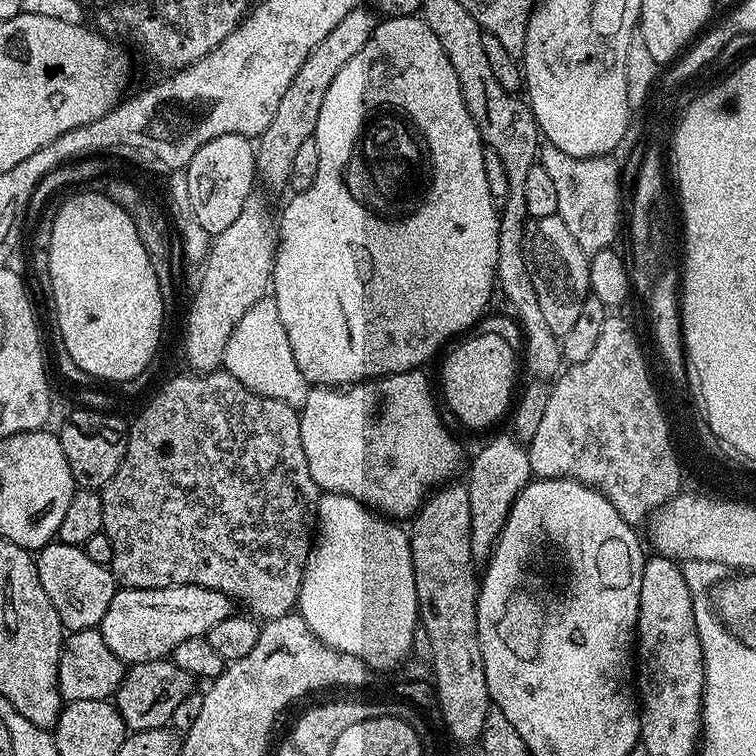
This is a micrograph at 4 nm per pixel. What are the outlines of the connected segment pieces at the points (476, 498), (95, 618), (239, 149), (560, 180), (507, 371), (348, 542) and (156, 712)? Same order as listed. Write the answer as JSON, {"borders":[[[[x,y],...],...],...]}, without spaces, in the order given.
{"borders":[[[[496,436],[476,457],[468,468],[466,487],[470,494],[470,550],[477,565],[487,565],[496,548],[496,540],[506,526],[506,518],[518,494],[533,479],[527,447],[508,436]]],[[[49,542],[35,553],[34,559],[38,582],[42,582],[42,590],[46,590],[54,610],[58,610],[58,618],[64,623],[65,629],[77,632],[99,626],[118,590],[111,567],[93,562],[83,547],[59,542]]],[[[222,134],[222,138],[206,142],[206,146],[202,146],[202,150],[190,158],[186,171],[190,186],[190,207],[198,226],[202,226],[209,237],[222,234],[222,230],[226,230],[226,226],[232,225],[234,218],[238,218],[242,202],[246,202],[257,183],[253,141],[238,134]]],[[[551,146],[541,147],[538,157],[558,194],[556,215],[566,222],[566,230],[574,234],[574,242],[589,254],[613,247],[620,232],[620,168],[612,159],[611,155],[574,158]]],[[[475,334],[461,339],[456,349],[444,360],[440,384],[444,387],[444,400],[448,408],[468,428],[488,428],[509,411],[516,388],[517,349],[510,347],[495,334]]],[[[326,492],[321,495],[316,507],[316,527],[314,529],[314,539],[312,550],[308,554],[308,561],[304,567],[304,577],[300,583],[300,599],[298,601],[298,615],[304,619],[306,626],[312,633],[320,639],[323,644],[330,646],[339,652],[350,654],[358,658],[369,669],[392,668],[395,664],[400,664],[408,656],[408,651],[412,648],[412,639],[418,636],[418,613],[416,611],[416,583],[414,582],[414,566],[412,565],[412,551],[408,541],[408,532],[405,531],[397,521],[381,516],[380,513],[367,508],[362,502],[350,498],[346,494],[337,492]]],[[[171,658],[151,660],[131,665],[124,673],[124,681],[116,688],[114,703],[118,714],[122,714],[124,727],[129,733],[163,728],[169,723],[174,710],[194,691],[194,677]]]]}

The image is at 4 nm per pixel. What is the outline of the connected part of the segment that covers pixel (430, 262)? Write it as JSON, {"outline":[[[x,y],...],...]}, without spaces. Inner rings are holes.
{"outline":[[[416,14],[393,16],[381,19],[377,23],[370,42],[366,42],[366,46],[362,46],[362,50],[358,50],[358,54],[354,54],[354,58],[350,58],[350,62],[346,62],[342,70],[338,70],[334,82],[330,82],[330,90],[326,90],[326,98],[322,98],[322,111],[318,114],[314,139],[318,146],[318,175],[315,176],[314,182],[310,182],[310,186],[306,186],[306,190],[291,197],[293,200],[285,206],[284,213],[279,213],[276,263],[272,266],[270,281],[270,292],[278,306],[282,326],[286,326],[286,338],[290,338],[290,350],[294,350],[294,362],[298,362],[298,370],[302,370],[309,385],[325,388],[358,384],[362,380],[375,380],[378,376],[419,369],[451,336],[459,337],[467,333],[485,315],[488,300],[496,284],[500,229],[498,205],[493,202],[490,186],[486,183],[484,161],[486,145],[480,138],[478,126],[474,126],[474,118],[470,118],[470,110],[466,110],[466,102],[462,98],[462,86],[458,86],[458,74],[454,74],[454,66],[450,66],[450,58],[446,58],[442,42],[438,42],[434,30],[430,30],[430,26],[423,18]],[[380,100],[392,100],[392,104],[404,104],[404,108],[408,108],[408,112],[412,112],[412,116],[420,120],[420,128],[428,132],[428,140],[432,140],[432,152],[436,152],[436,192],[432,192],[428,208],[424,208],[424,212],[420,212],[416,220],[408,220],[407,226],[378,226],[378,222],[370,222],[366,214],[358,214],[358,210],[354,210],[348,192],[344,192],[340,184],[340,164],[344,164],[344,156],[348,156],[348,148],[352,148],[352,136],[356,136],[356,124],[360,124],[364,108],[368,108],[368,104],[380,104]]]}

